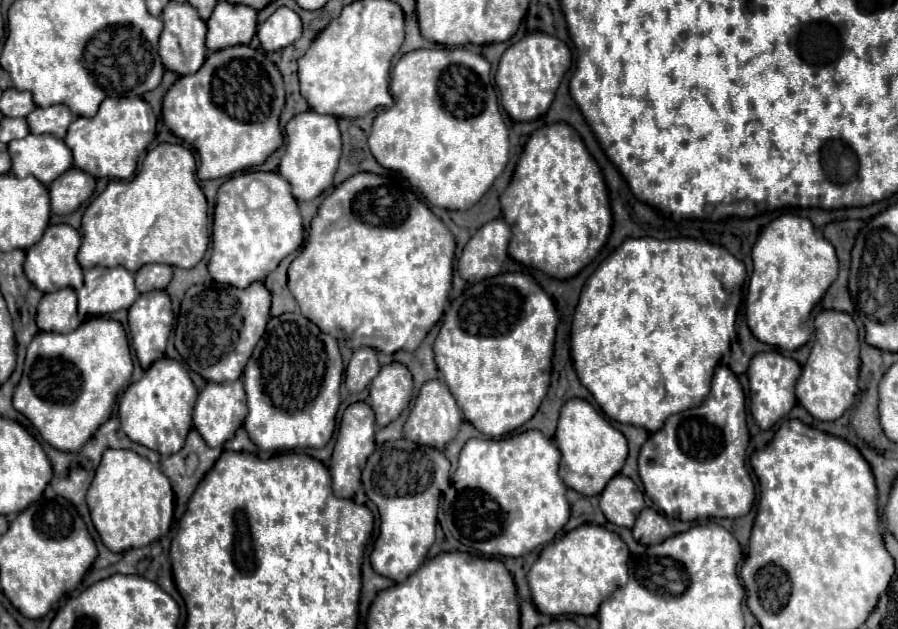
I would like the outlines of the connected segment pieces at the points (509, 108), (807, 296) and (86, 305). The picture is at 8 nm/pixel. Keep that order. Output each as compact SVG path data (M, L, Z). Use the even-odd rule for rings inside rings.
M542 32L528 33L522 41L508 47L496 71L496 85L506 113L514 121L534 121L545 115L564 71L570 67L570 59L570 49L564 41Z
M780 215L765 226L752 247L754 273L748 283L746 319L754 337L782 351L794 351L810 339L808 317L838 275L834 247L800 215Z
M124 267L86 271L84 287L77 291L78 316L82 321L128 309L140 293L134 287L134 275Z

